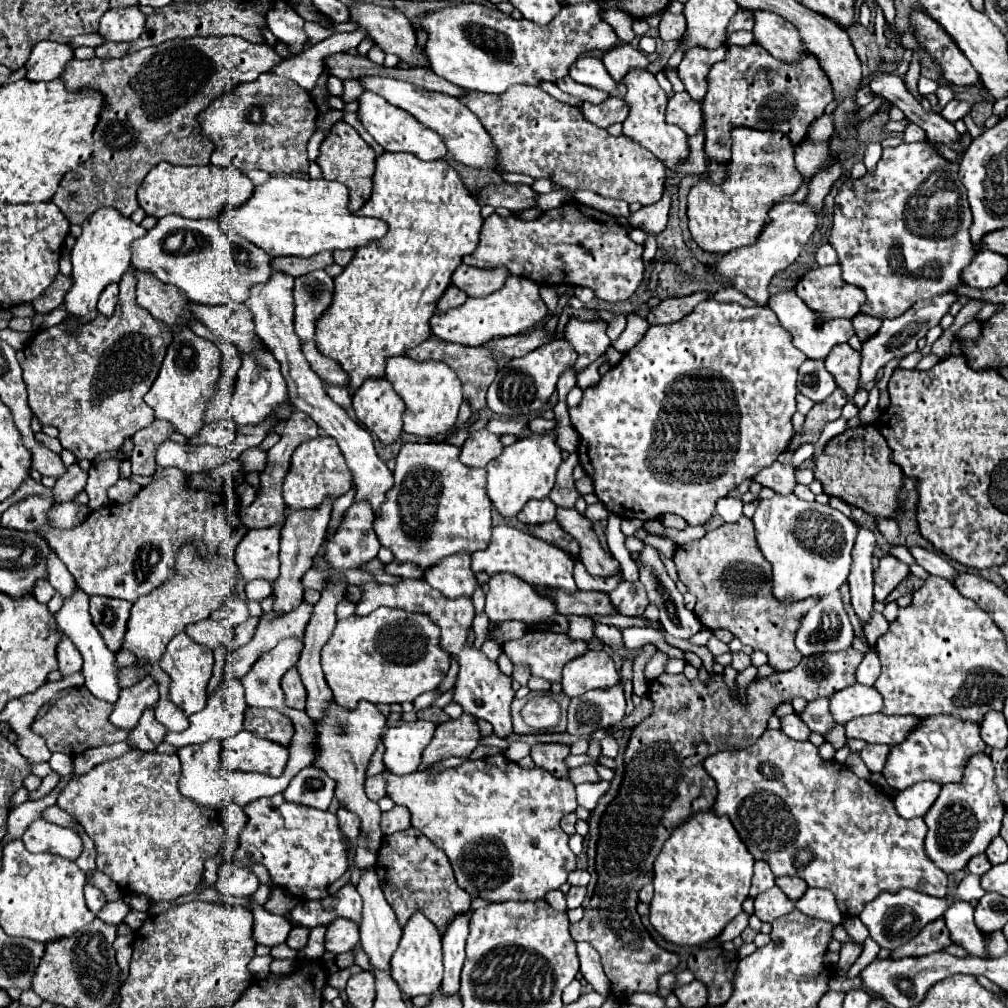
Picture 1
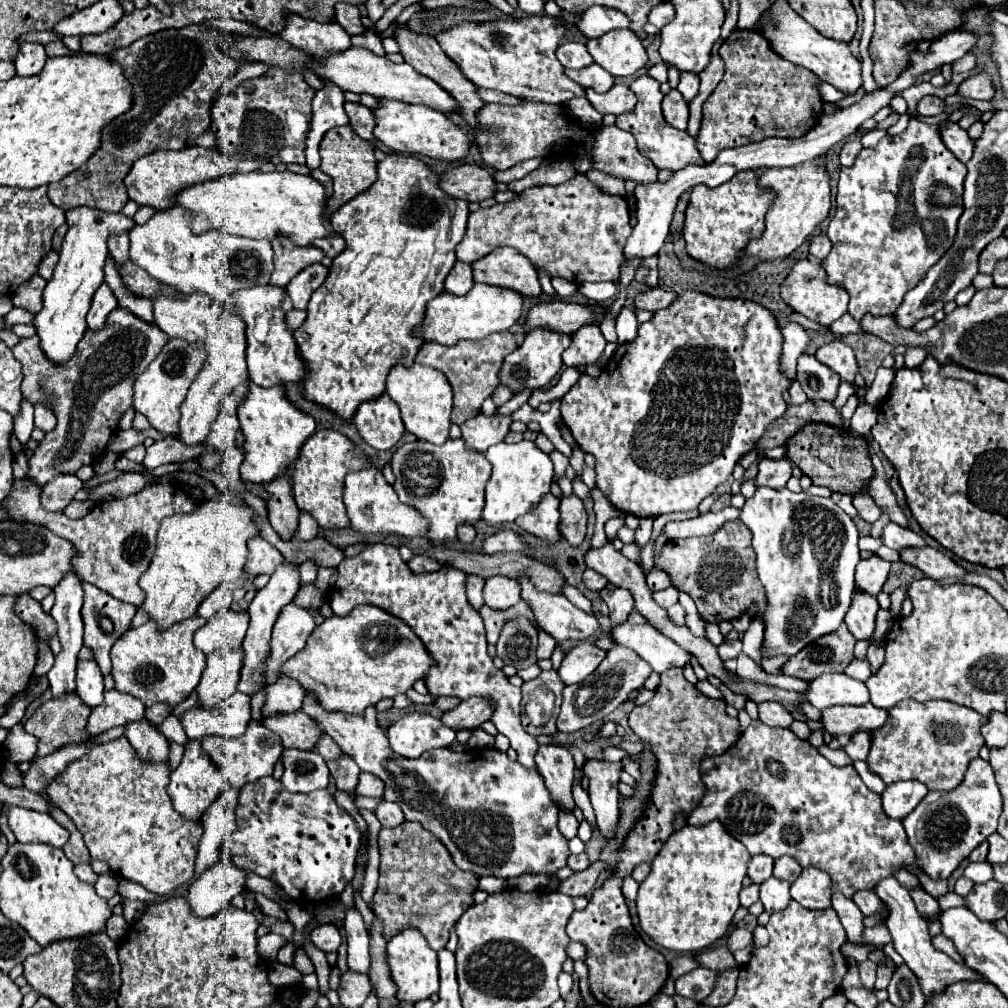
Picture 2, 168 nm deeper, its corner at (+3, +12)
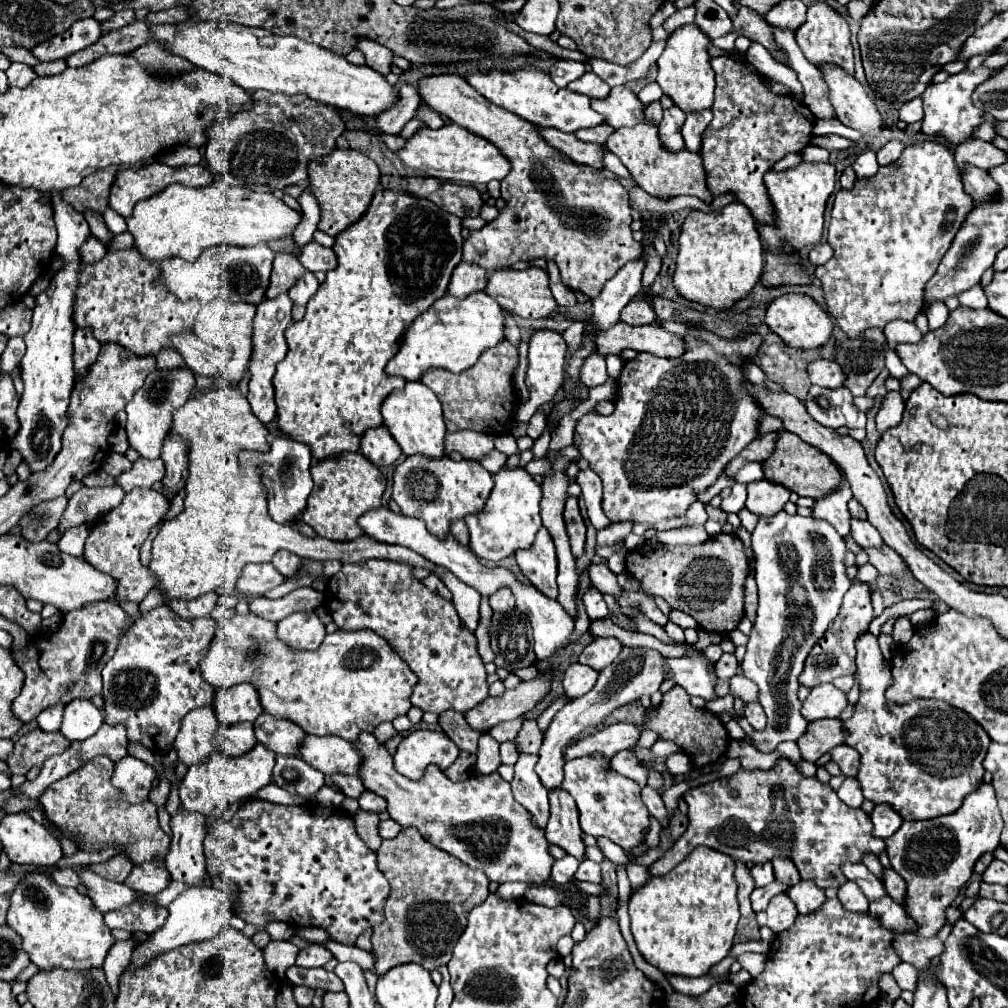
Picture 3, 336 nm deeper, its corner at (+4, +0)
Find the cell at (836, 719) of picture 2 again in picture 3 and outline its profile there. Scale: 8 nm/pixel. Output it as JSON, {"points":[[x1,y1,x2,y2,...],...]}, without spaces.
{"points":[[815,720,809,722,807,732,797,740,803,760,817,762,825,752,843,744,841,720]]}

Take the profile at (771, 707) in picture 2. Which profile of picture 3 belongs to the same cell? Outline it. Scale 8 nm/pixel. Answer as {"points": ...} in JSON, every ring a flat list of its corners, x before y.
{"points":[[749,702,749,704,747,704,747,708,745,708,745,718,747,718,747,722,753,726,753,730,763,730,763,728,765,728,767,718,765,718,765,712,763,712,763,708,761,708,759,702]]}

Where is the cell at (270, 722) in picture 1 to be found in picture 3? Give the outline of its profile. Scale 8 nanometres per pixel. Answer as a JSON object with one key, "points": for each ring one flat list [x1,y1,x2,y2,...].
{"points":[[305,736,305,746,301,746,299,756,313,766,315,770,331,776,331,774,351,774,359,776,361,754,355,750,351,742,333,736]]}

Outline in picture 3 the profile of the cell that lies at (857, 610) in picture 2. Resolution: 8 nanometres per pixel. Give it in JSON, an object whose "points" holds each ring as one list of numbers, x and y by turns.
{"points":[[863,634,857,640,857,672,861,694,855,704,855,712,849,720,843,722,845,730,845,744,855,748,859,752,859,772,857,780,863,790,865,800,871,800,873,804,889,804,903,820,931,820,937,816,953,814,967,794,977,790,977,786,983,782,983,758,987,754,987,748,991,744,991,738,987,732,969,718,969,734,965,732,965,718,967,714,941,702,941,700,911,700,905,704,897,704,893,700,885,698,885,690,893,684,891,668,885,664,877,638,873,634]]}

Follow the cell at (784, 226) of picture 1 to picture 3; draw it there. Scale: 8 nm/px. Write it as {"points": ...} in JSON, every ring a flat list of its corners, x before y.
{"points":[[801,162,789,170,765,174,765,186,777,214,777,226,757,228,767,252,775,252,775,246,783,240,791,250,801,250,803,246,817,244,821,240,825,204,835,188,835,174,837,170,831,162]]}

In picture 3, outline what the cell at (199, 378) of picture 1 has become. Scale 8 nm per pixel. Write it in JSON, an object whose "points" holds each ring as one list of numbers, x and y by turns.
{"points":[[187,368,171,370,171,372,155,370,147,376,141,390,137,390,133,400,125,406,125,412,127,412,127,424,125,424,127,440,129,440,129,446,133,450,137,450,141,458,149,458,149,460,159,458,163,440,171,430,173,412,177,408,181,408,191,398,193,390,195,390,195,376]]}

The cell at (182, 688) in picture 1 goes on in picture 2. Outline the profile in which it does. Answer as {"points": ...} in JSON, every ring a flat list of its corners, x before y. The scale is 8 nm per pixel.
{"points":[[194,616,186,622,174,624,170,630,166,630,166,634,158,634,154,622,146,622,136,630,128,630,120,640,116,640,110,650,116,690,134,694,142,702,146,702,146,706,152,706,156,702,184,702,198,686,200,676,206,668,206,654,192,644,192,634,200,626,204,626,204,622,204,618]]}

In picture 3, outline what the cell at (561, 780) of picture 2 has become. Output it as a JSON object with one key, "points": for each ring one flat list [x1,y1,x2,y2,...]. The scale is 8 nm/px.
{"points":[[557,788,549,792,549,802,551,802,551,818,545,828,547,842,561,846,569,856,583,862,587,846,583,844,581,838,583,832,577,822,577,806,573,798,569,798,565,790]]}

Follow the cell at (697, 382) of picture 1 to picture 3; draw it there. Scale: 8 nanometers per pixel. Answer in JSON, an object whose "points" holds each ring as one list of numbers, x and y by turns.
{"points":[[691,326,687,342,689,352,681,358,637,354,635,360,625,362,621,378,617,380,615,412,611,416,589,412,577,422,575,442,581,456,589,460,591,470,603,480,603,512,611,522,659,522,685,514,697,494,707,490,707,486,721,476,727,462,757,438,759,420,765,412,745,394,739,364,757,352,761,336,749,334,737,340,723,340]]}

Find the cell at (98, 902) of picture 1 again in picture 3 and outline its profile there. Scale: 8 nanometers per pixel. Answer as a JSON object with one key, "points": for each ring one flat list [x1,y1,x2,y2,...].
{"points":[[65,868,65,870,55,870,49,874,53,882,57,882,59,886,73,886,77,888,79,882,77,882,77,874,71,870,71,868]]}

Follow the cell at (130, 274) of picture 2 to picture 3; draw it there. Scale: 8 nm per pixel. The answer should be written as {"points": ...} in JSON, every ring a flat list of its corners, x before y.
{"points":[[135,248,107,252,95,264,79,266,79,286,75,290,73,322,77,328,91,328,99,344,115,342,135,356,157,356,163,348,173,348,171,336,199,330,201,304,193,300,181,302,161,284,157,284,159,268,145,262]]}

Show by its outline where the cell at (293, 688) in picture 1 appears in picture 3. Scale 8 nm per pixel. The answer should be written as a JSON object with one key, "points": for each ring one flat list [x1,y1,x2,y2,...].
{"points":[[265,714,257,718,255,734,265,748,283,756,295,756,305,738,305,732,299,726,293,726,293,722,265,718]]}

